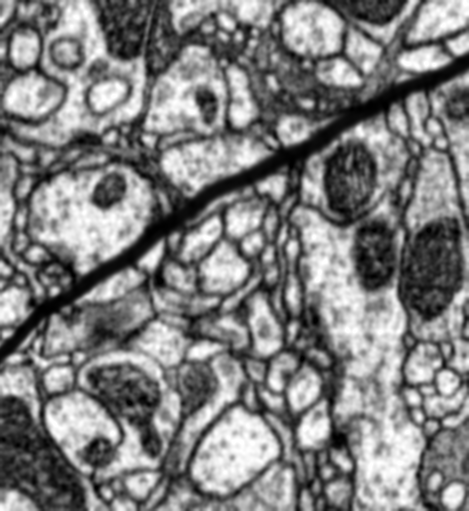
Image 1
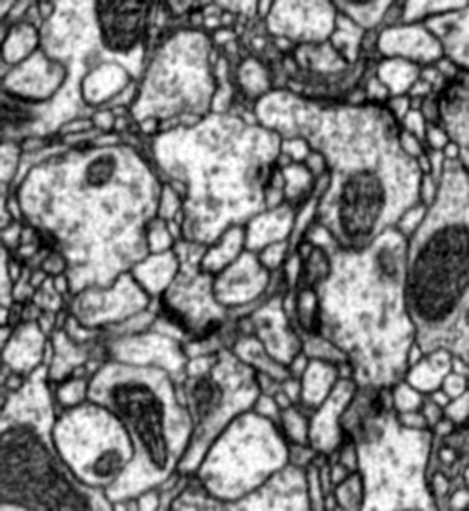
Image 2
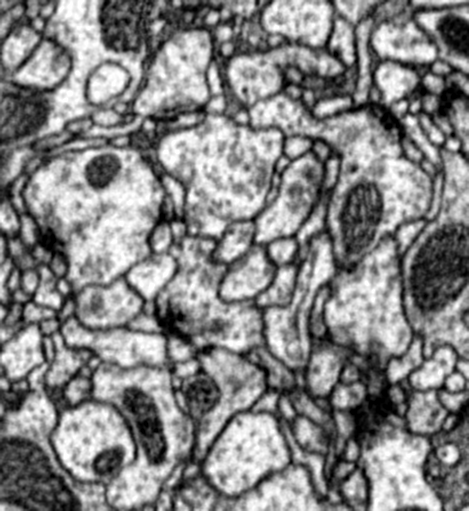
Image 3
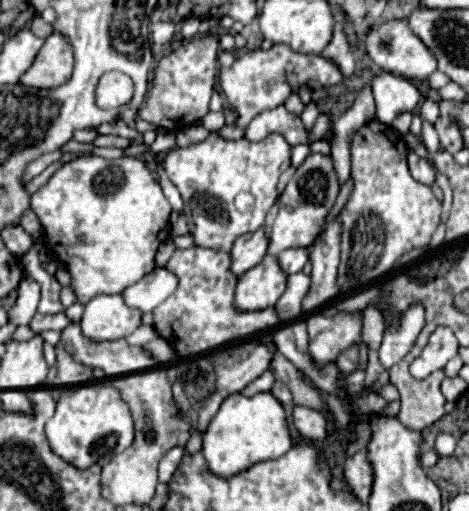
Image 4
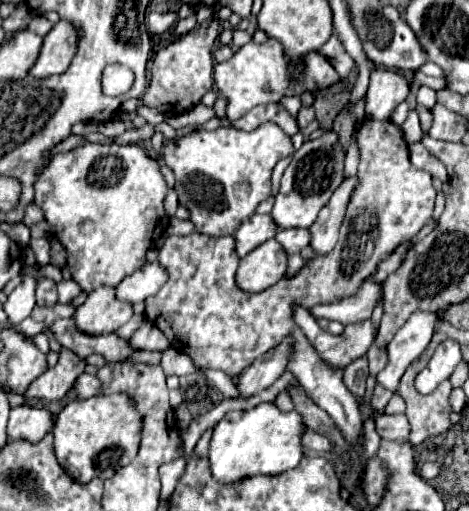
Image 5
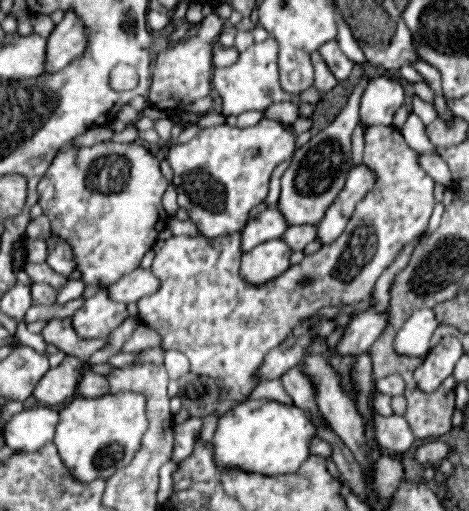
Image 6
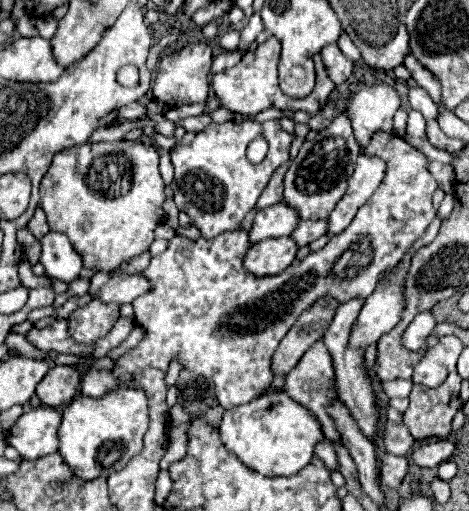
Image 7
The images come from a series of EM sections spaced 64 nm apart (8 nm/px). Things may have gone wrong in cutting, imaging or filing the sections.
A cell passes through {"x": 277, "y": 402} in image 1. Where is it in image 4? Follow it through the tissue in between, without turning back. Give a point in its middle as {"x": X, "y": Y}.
{"x": 308, "y": 423}

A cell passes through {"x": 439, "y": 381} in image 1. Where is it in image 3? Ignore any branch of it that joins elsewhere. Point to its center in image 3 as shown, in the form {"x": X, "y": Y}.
{"x": 456, "y": 383}

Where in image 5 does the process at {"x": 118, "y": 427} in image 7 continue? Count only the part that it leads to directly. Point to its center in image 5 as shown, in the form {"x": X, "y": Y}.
{"x": 95, "y": 437}

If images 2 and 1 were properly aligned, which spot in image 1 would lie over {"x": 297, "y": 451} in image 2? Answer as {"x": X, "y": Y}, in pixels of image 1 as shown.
{"x": 292, "y": 444}

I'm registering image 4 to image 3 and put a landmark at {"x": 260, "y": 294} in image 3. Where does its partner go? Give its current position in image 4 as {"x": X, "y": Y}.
{"x": 264, "y": 309}

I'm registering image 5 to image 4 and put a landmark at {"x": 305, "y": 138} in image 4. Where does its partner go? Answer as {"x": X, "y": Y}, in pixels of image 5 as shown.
{"x": 303, "y": 129}

